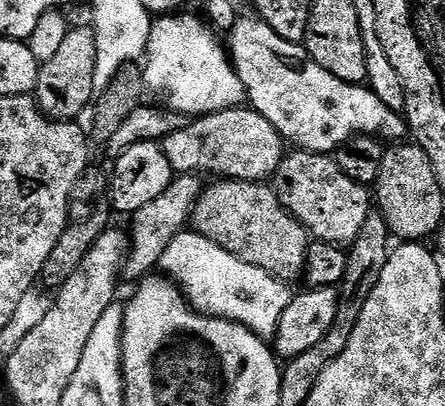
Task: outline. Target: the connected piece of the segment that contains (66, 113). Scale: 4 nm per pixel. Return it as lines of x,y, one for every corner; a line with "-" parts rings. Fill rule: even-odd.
73,25
66,32
66,40
62,40
58,53
40,67
34,95
40,111
57,122
79,119
80,113
89,109
94,102
94,64
98,64
96,33
91,25

